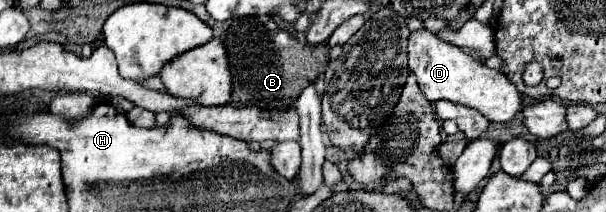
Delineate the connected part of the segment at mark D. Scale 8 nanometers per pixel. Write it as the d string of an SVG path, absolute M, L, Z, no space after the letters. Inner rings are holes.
M413 31L409 37L409 69L417 75L419 87L429 101L447 99L457 105L473 107L489 121L507 123L523 107L523 97L517 87L499 71L487 69L481 61L471 59L463 49L441 41L431 31Z

